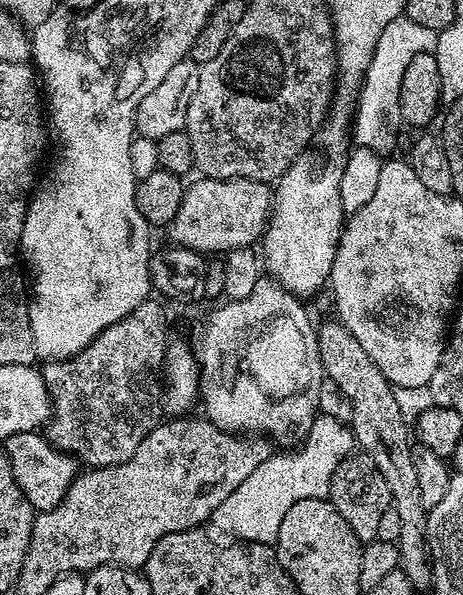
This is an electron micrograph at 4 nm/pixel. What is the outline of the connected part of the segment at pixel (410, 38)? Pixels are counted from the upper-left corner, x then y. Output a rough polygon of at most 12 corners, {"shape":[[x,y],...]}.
{"shape":[[413,19],[381,31],[355,103],[356,146],[387,155],[403,121],[401,78],[436,33]]}

